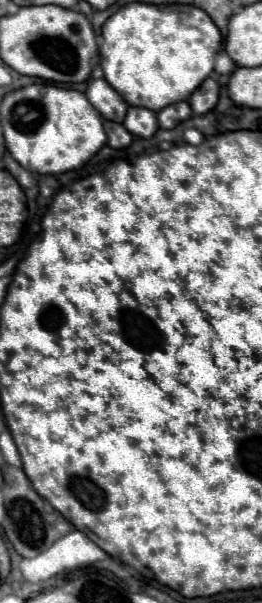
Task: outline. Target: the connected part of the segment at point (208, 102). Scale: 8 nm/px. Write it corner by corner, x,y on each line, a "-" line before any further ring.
206,78
202,82
202,86
190,96
188,102
190,102
194,116
202,116
202,114
210,112
218,102
218,82
212,78

